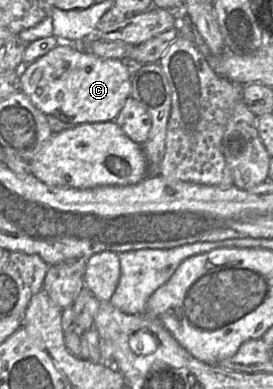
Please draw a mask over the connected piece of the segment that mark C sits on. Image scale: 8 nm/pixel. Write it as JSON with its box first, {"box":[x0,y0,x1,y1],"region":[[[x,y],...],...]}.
{"box":[20,41,132,125],"region":[[[59,41],[47,54],[20,69],[20,83],[20,91],[45,115],[53,115],[63,122],[79,125],[115,121],[131,94],[132,75],[125,61],[102,58],[69,42]]]}

